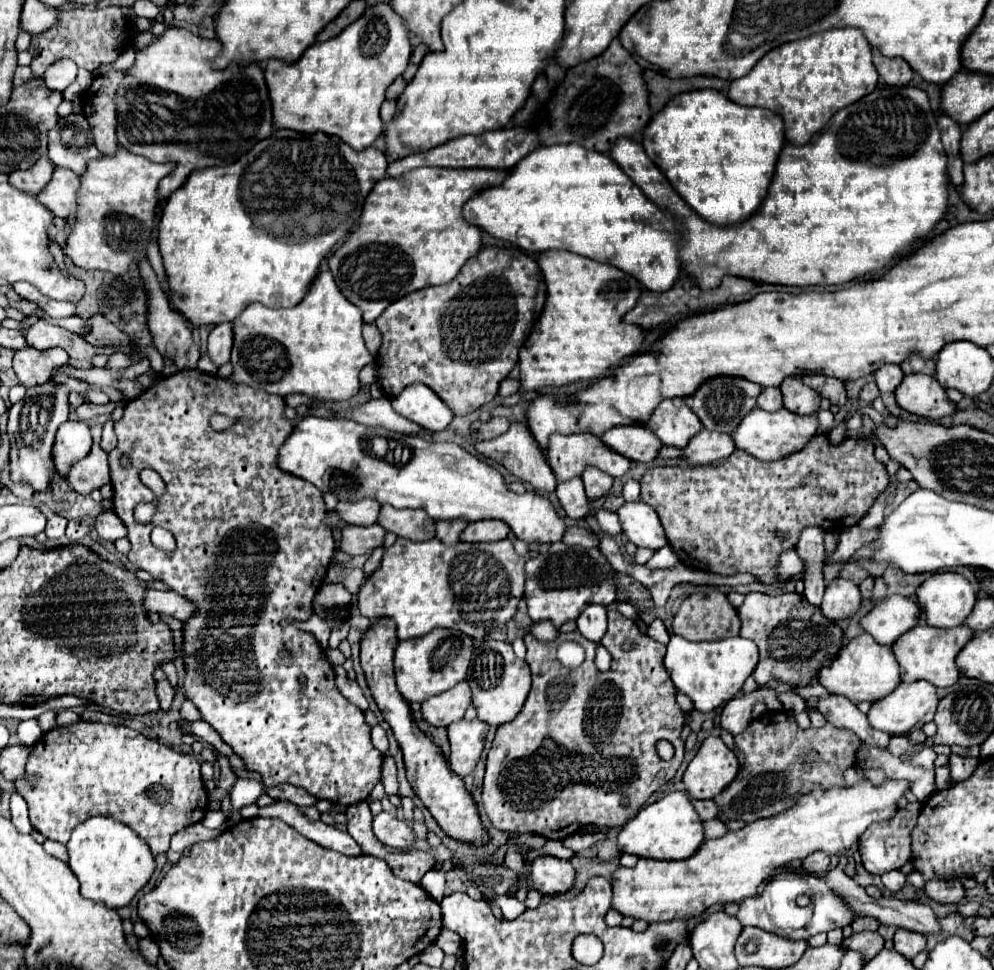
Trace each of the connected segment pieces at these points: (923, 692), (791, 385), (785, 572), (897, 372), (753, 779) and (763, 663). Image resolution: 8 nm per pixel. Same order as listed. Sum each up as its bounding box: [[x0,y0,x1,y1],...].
[[867,680,939,736],[781,378,821,416],[779,550,805,578],[875,364,903,392],[715,712,861,830],[737,592,841,688]]

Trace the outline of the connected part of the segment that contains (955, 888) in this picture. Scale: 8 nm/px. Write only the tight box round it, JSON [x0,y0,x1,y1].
[925,878,965,904]

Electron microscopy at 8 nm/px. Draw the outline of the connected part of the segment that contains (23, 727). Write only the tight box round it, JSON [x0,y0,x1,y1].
[17,720,43,744]

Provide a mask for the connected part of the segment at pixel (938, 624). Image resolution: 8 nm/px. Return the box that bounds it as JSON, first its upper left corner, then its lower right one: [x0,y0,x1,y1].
[917,572,975,628]

